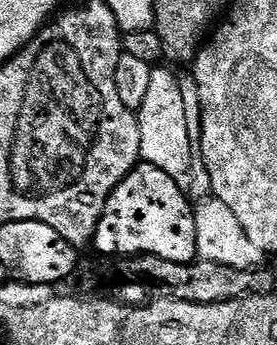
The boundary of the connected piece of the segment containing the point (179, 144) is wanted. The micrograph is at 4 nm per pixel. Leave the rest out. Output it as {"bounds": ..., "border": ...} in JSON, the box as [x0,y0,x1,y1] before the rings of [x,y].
{"bounds":[136,65,195,189],"border":[[[165,65],[153,67],[147,97],[143,100],[140,111],[136,112],[141,138],[141,157],[144,162],[155,165],[155,169],[163,169],[163,173],[167,173],[183,189],[189,189],[195,183],[195,144],[191,141],[191,133],[187,133],[190,104],[185,103],[185,91],[181,88],[180,81],[168,69],[170,70]]]}

